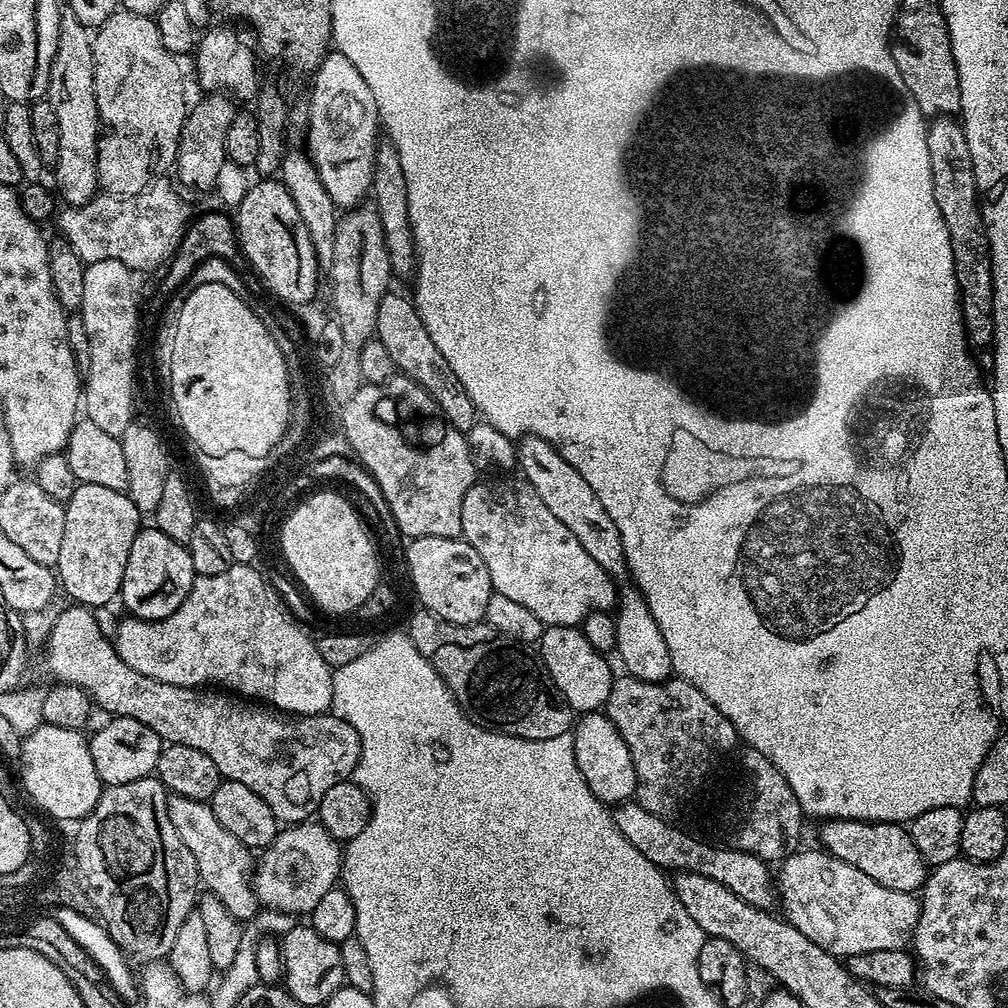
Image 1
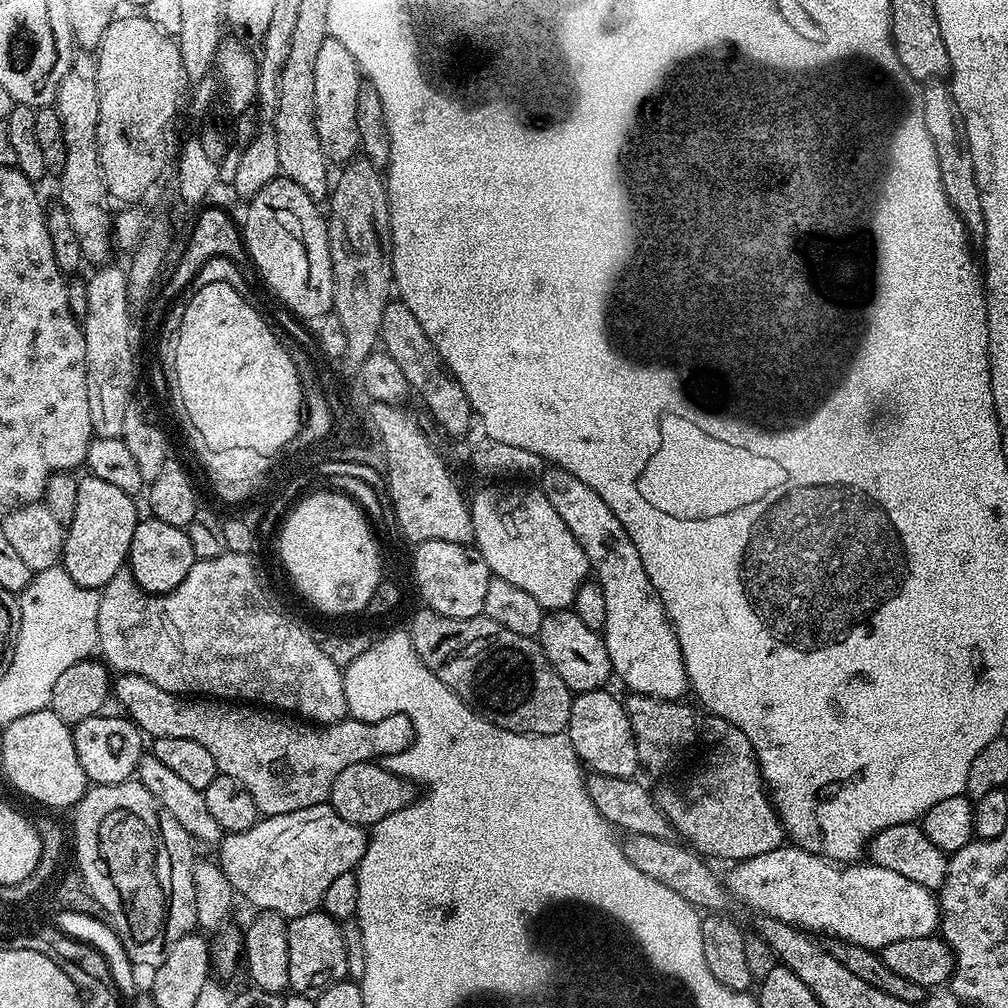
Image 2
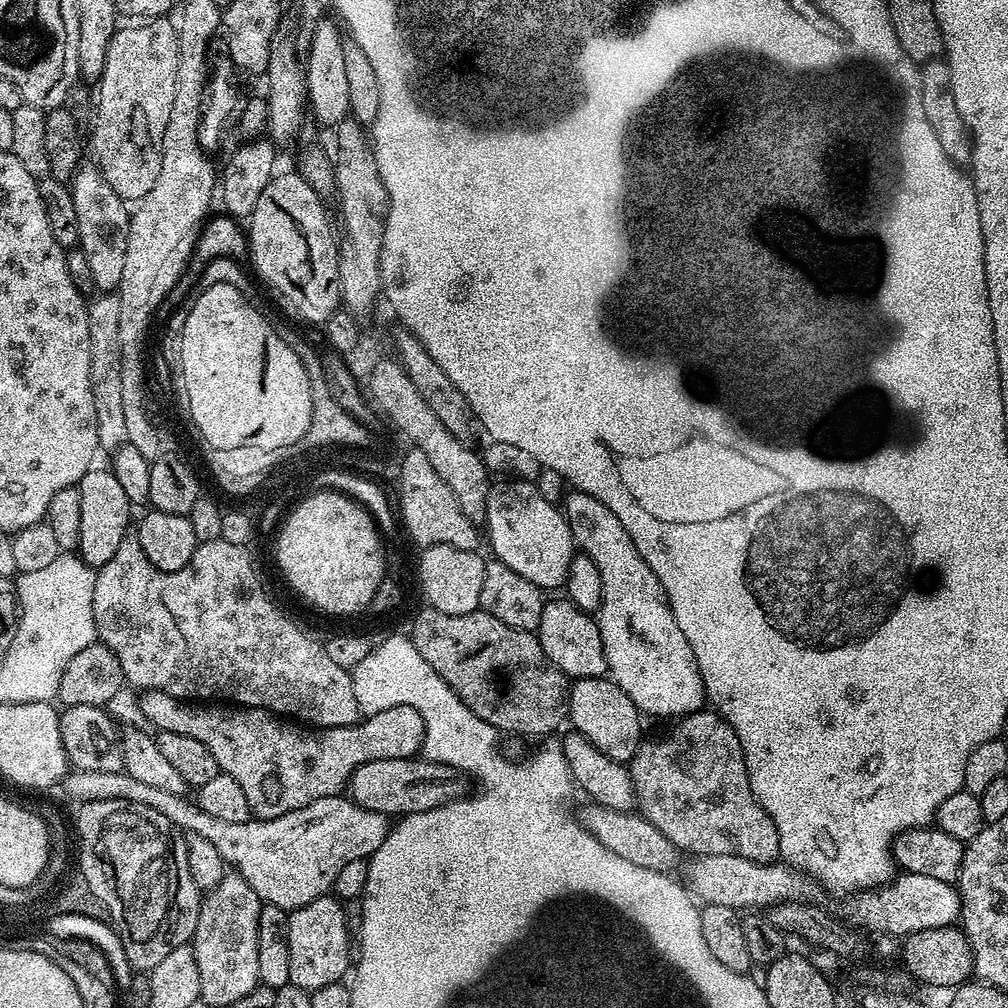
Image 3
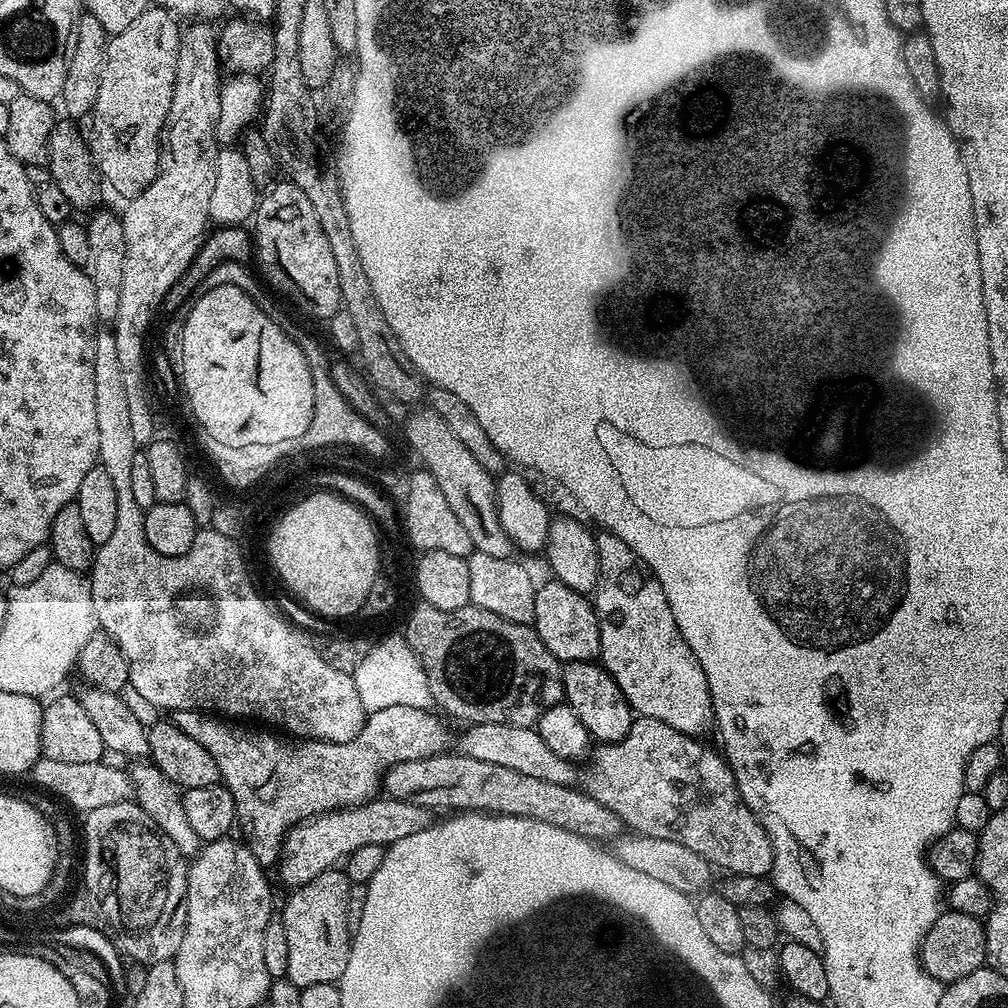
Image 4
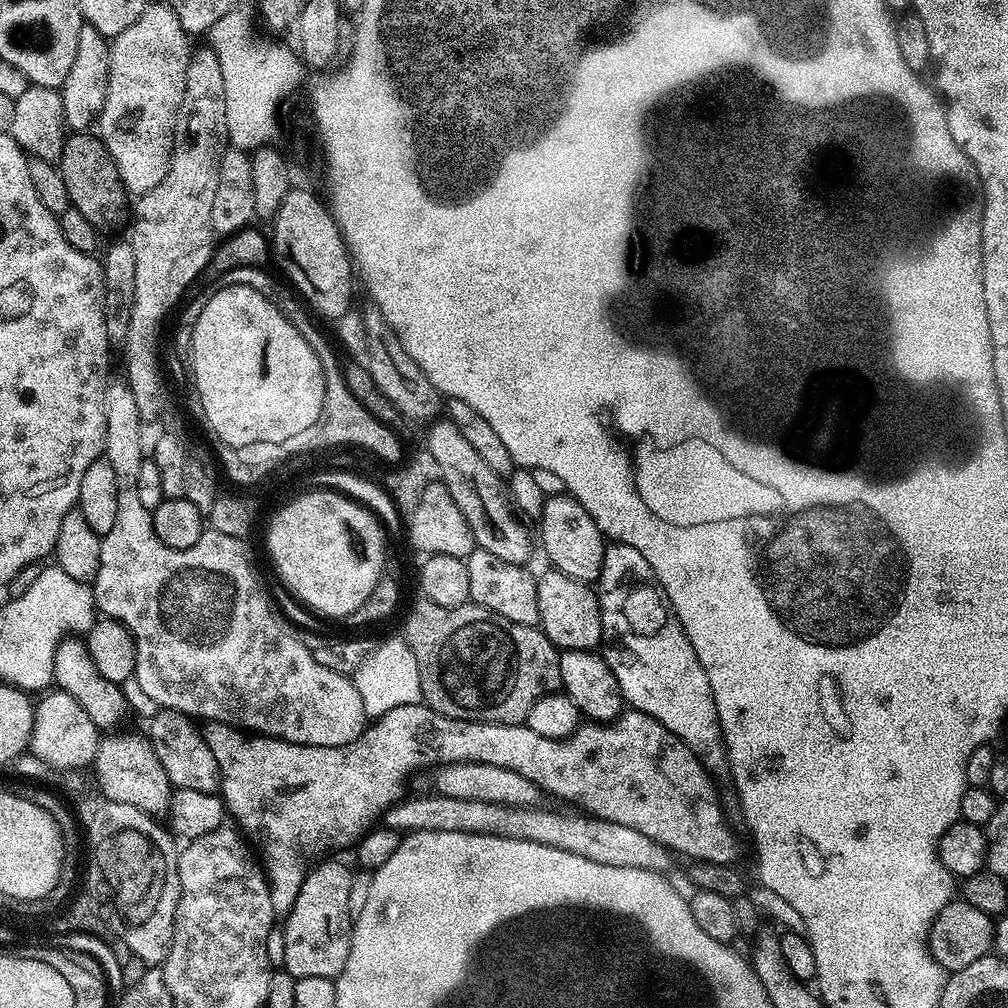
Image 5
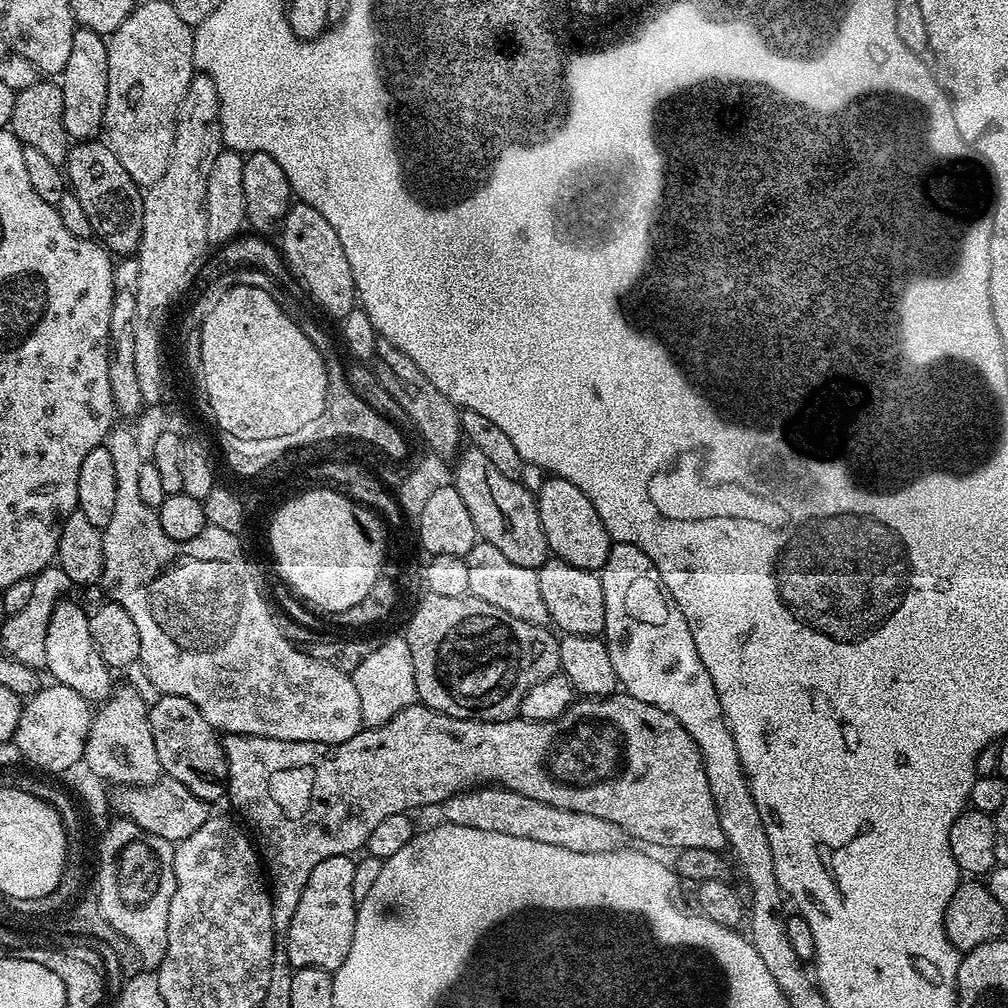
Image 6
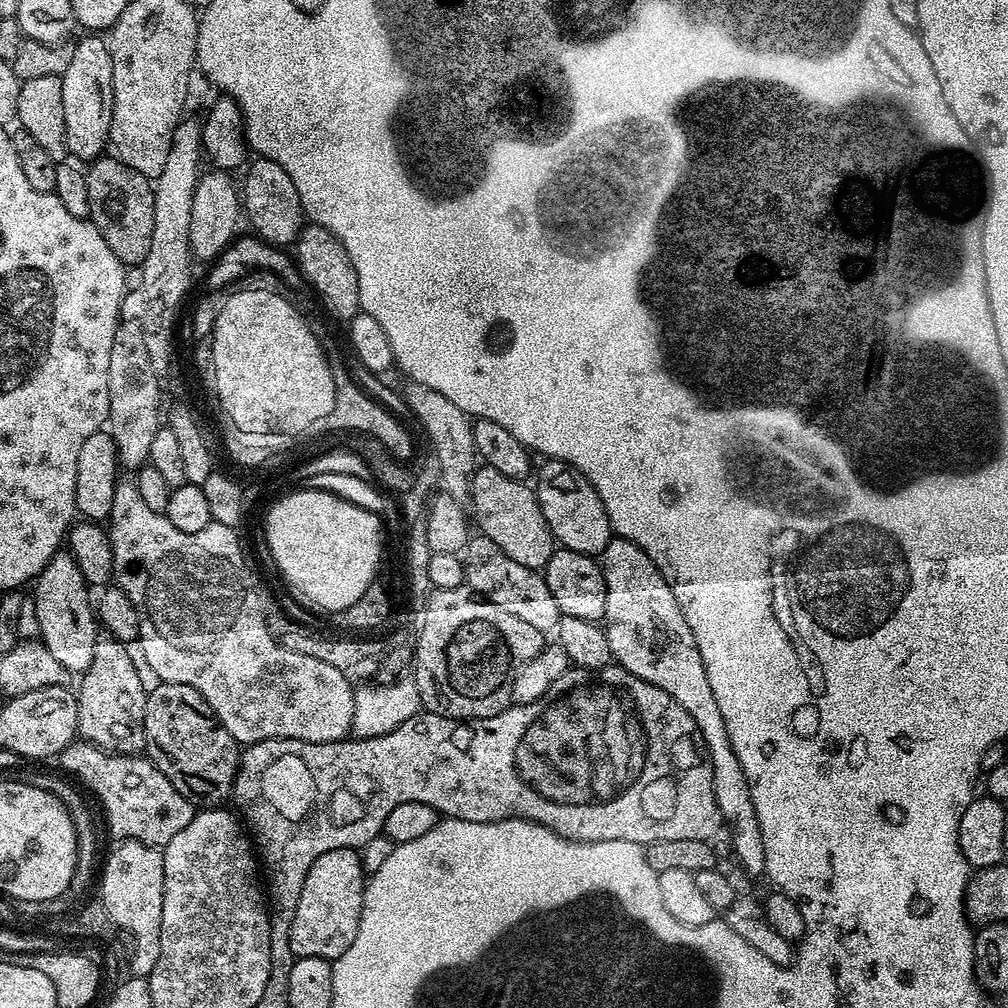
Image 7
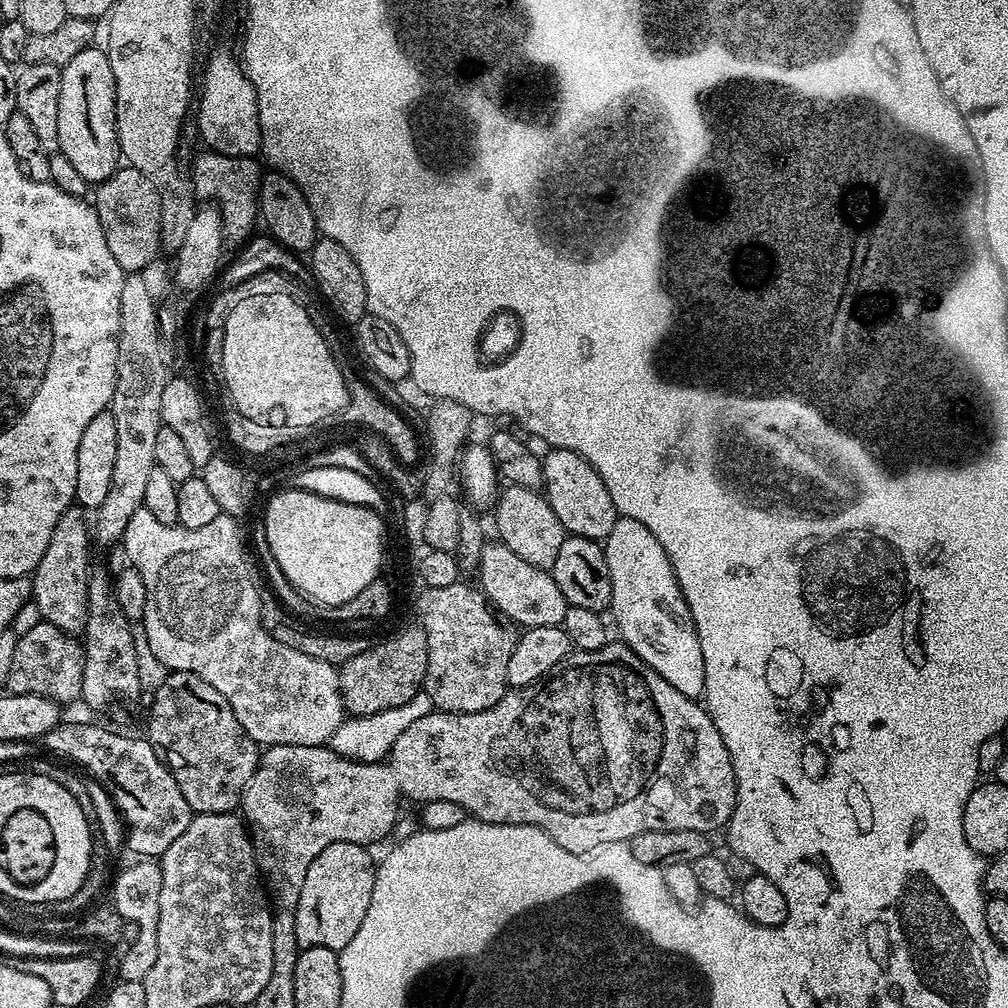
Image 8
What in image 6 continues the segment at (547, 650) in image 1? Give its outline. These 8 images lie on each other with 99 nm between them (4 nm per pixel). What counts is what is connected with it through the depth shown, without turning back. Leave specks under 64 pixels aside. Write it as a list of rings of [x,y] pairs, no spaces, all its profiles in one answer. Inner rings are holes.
[[[549,558],[538,569],[538,586],[546,601],[548,619],[561,633],[570,636],[600,636],[603,633],[606,602],[602,594],[602,582],[596,572],[570,566],[565,560]]]

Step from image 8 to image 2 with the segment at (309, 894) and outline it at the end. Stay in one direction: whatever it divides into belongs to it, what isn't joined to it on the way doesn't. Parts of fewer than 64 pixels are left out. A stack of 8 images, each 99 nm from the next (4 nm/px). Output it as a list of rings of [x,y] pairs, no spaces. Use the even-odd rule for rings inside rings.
[[[323,910],[293,916],[287,921],[289,938],[289,984],[295,995],[311,996],[323,994],[348,975],[346,942],[341,921],[326,915]]]

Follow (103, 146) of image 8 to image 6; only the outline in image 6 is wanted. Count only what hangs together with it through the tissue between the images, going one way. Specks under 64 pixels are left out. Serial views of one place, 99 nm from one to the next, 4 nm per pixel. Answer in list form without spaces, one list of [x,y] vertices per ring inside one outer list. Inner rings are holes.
[[[77,27],[74,42],[70,46],[70,59],[58,76],[64,103],[66,134],[73,141],[90,140],[101,135],[106,114],[109,70],[107,39],[94,30]]]

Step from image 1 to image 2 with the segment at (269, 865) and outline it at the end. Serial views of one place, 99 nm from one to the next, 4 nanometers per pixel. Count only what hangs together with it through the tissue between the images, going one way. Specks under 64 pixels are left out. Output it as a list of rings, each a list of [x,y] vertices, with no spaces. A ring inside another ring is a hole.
[[[325,802],[306,806],[306,810],[294,810],[290,814],[264,816],[257,819],[250,830],[227,833],[218,844],[218,863],[226,878],[230,878],[233,893],[240,895],[241,892],[253,904],[253,909],[276,911],[291,918],[315,912],[323,905],[326,886],[332,885],[334,878],[355,869],[364,857],[369,839],[369,833],[361,825],[346,822],[346,818],[335,812],[331,803]]]

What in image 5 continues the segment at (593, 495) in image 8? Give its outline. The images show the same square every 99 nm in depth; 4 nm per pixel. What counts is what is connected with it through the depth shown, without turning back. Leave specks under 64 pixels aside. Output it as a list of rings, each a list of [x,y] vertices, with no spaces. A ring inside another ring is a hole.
[[[567,494],[560,496],[549,495],[544,502],[544,509],[540,511],[540,540],[544,543],[544,552],[555,571],[566,574],[575,580],[596,582],[600,579],[606,537],[598,530],[594,518],[586,514],[586,510]]]

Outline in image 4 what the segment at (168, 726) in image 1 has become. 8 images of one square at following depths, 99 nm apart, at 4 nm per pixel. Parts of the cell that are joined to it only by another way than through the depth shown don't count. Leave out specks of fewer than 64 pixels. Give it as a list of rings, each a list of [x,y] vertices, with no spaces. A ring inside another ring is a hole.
[[[414,706],[379,707],[367,713],[358,738],[350,738],[350,742],[330,742],[329,740],[305,740],[288,738],[279,740],[272,730],[259,732],[256,728],[247,728],[247,723],[233,722],[216,714],[205,714],[196,710],[178,710],[171,713],[170,719],[182,734],[190,734],[214,762],[218,762],[220,779],[224,787],[234,794],[238,824],[248,837],[248,849],[261,866],[269,866],[277,861],[288,829],[301,820],[309,820],[322,812],[330,812],[334,808],[351,808],[354,804],[363,804],[373,795],[372,788],[379,789],[384,773],[398,762],[410,762],[414,758],[430,758],[439,756],[444,748],[444,724],[435,716],[435,711]]]

